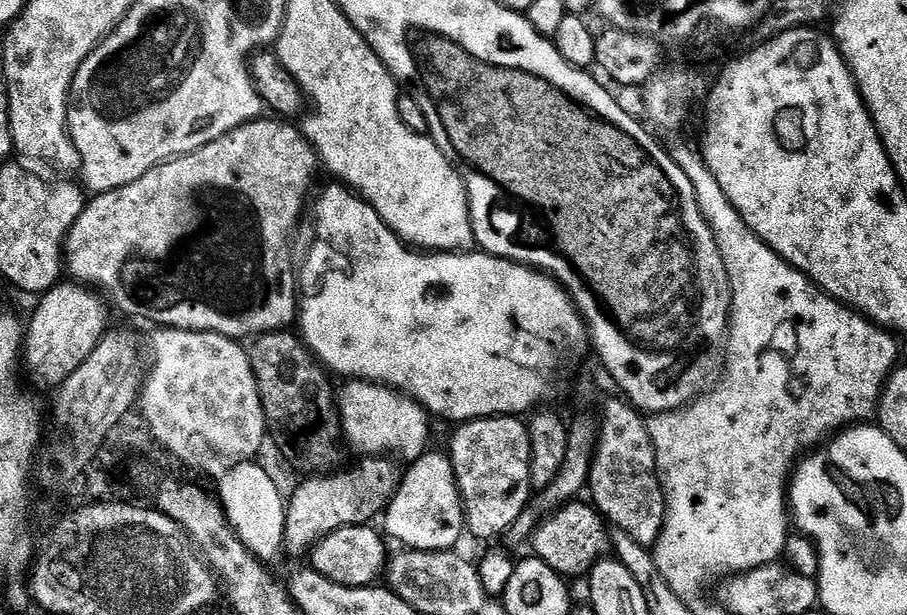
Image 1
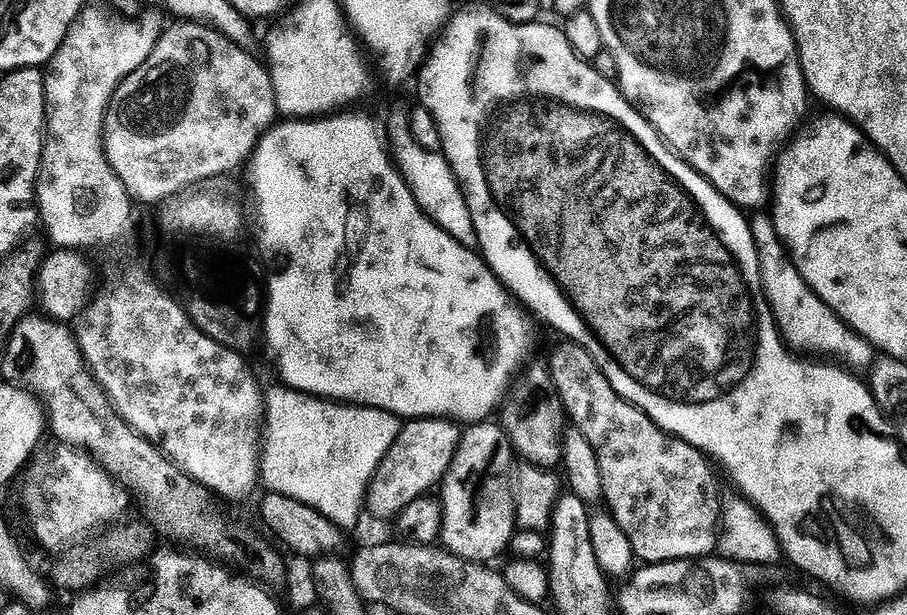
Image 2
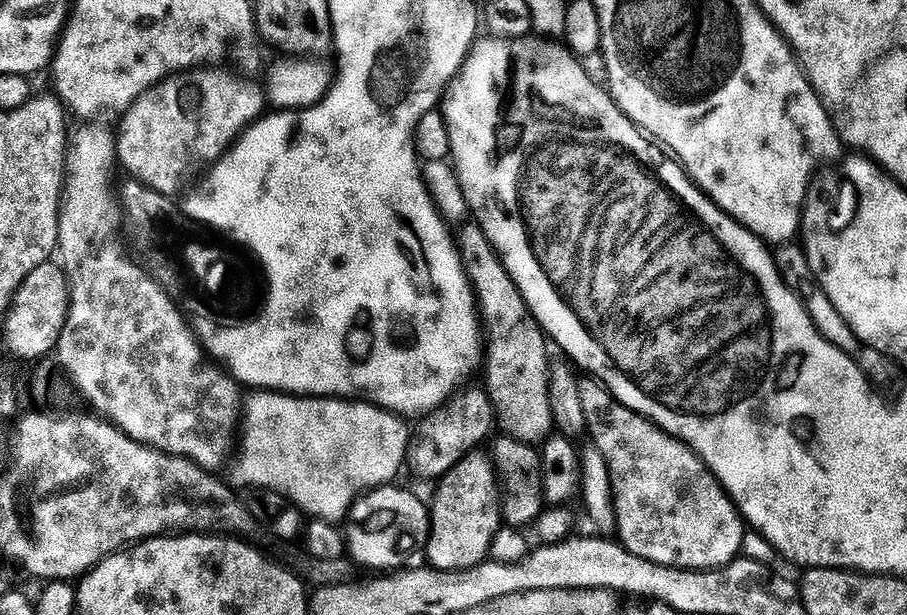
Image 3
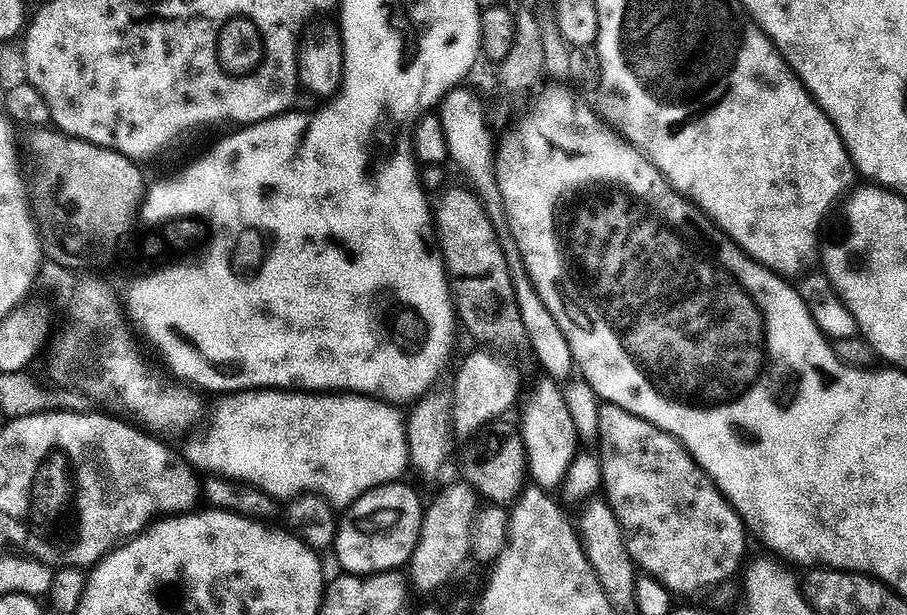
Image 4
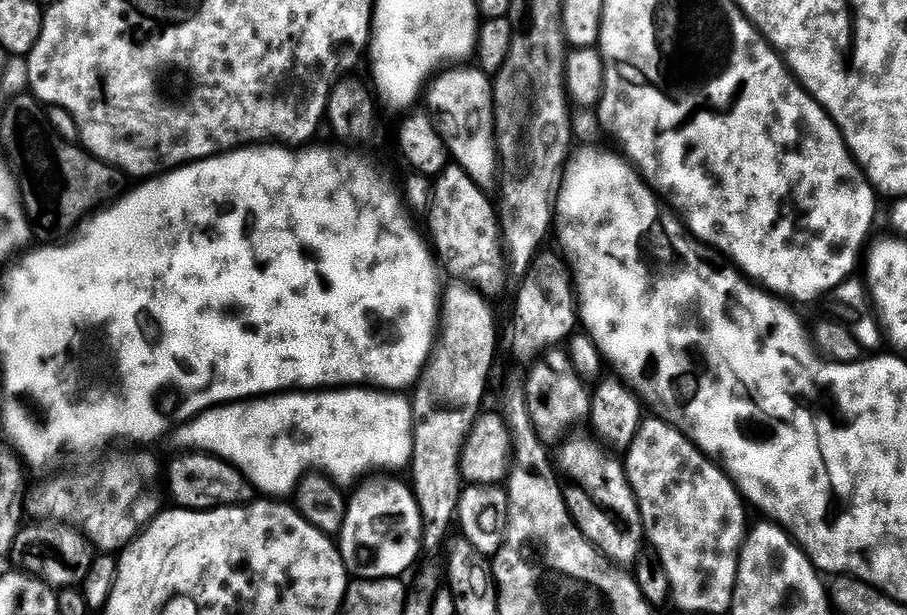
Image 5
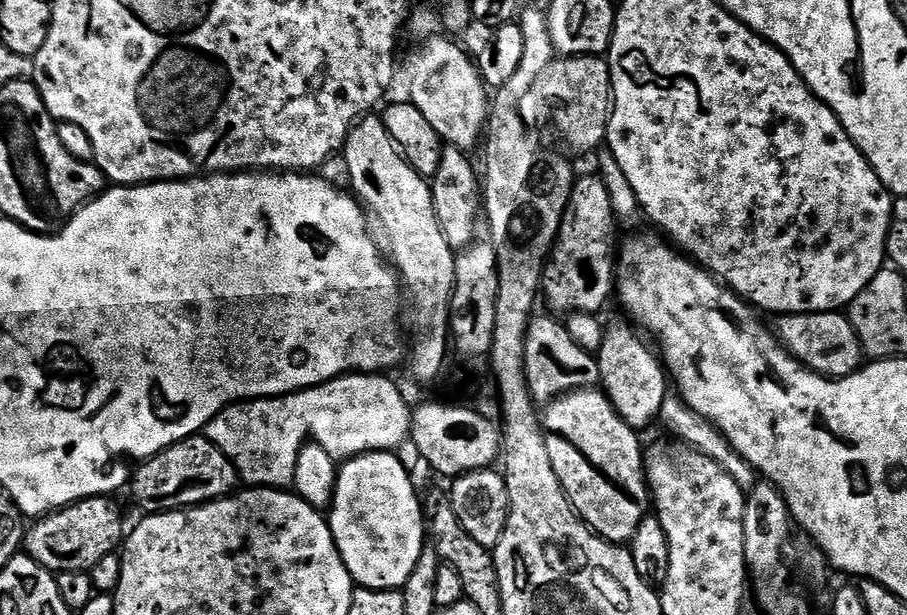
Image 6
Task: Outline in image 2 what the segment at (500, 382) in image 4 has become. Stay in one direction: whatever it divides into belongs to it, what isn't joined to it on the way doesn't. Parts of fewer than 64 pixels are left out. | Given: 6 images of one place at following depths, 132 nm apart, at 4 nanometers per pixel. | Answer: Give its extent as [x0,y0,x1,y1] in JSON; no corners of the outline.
[366,420,462,520]

